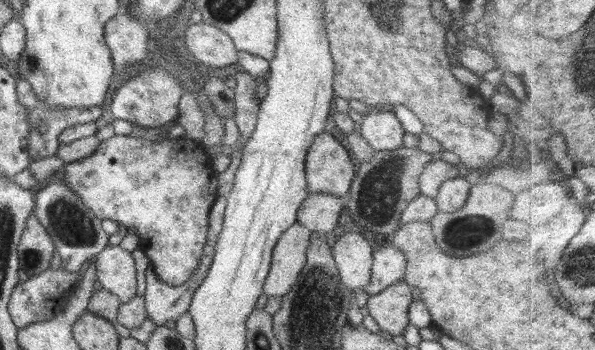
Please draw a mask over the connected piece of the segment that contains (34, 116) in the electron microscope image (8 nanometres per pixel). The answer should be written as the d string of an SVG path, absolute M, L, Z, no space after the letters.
M17 80L16 82L17 101L25 106L27 110L27 120L29 120L29 160L35 162L43 157L53 156L61 144L59 136L65 128L75 126L76 124L85 124L97 121L101 116L101 106L91 108L47 108L42 101L39 101L31 91L27 80Z

